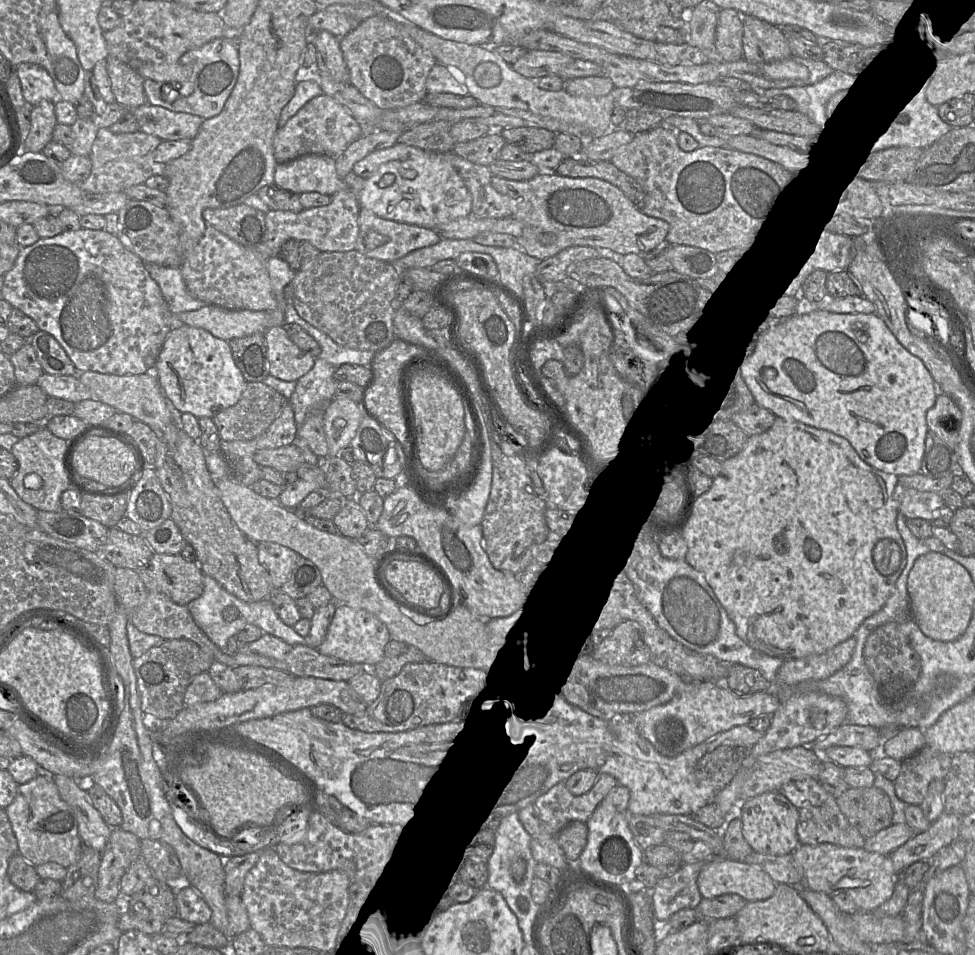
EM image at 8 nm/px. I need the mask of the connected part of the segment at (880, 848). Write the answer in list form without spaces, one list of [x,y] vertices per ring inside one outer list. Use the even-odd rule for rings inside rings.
[[[907,823],[892,824],[875,835],[866,838],[863,848],[868,852],[889,856],[915,835]]]

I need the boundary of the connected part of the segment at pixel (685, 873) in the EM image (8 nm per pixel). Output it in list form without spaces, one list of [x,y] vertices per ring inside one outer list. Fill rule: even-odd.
[[[683,864],[673,875],[664,876],[651,890],[652,911],[659,925],[666,924],[675,912],[699,905],[703,897],[697,879],[706,864]]]

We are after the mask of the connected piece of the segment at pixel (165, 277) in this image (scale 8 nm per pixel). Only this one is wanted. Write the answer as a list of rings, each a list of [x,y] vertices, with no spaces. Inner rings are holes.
[[[145,263],[145,267],[158,284],[169,313],[177,315],[210,305],[188,292],[179,267],[163,267],[153,263]]]

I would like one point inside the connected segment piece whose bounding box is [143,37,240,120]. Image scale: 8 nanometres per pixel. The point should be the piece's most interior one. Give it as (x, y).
(216, 64)

